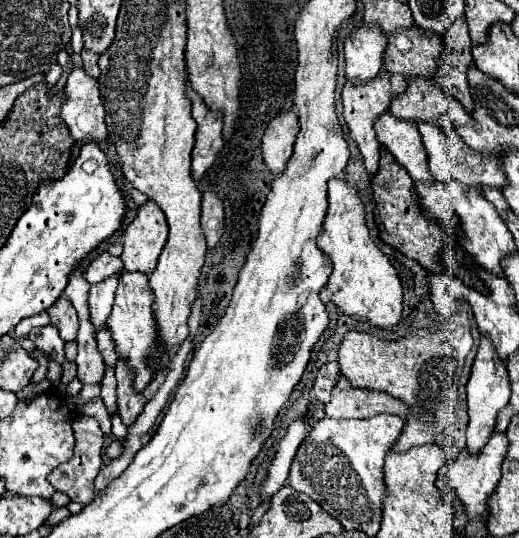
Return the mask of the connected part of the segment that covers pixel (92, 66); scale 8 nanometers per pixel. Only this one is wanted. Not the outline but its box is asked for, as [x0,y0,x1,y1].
[82,51,100,77]

